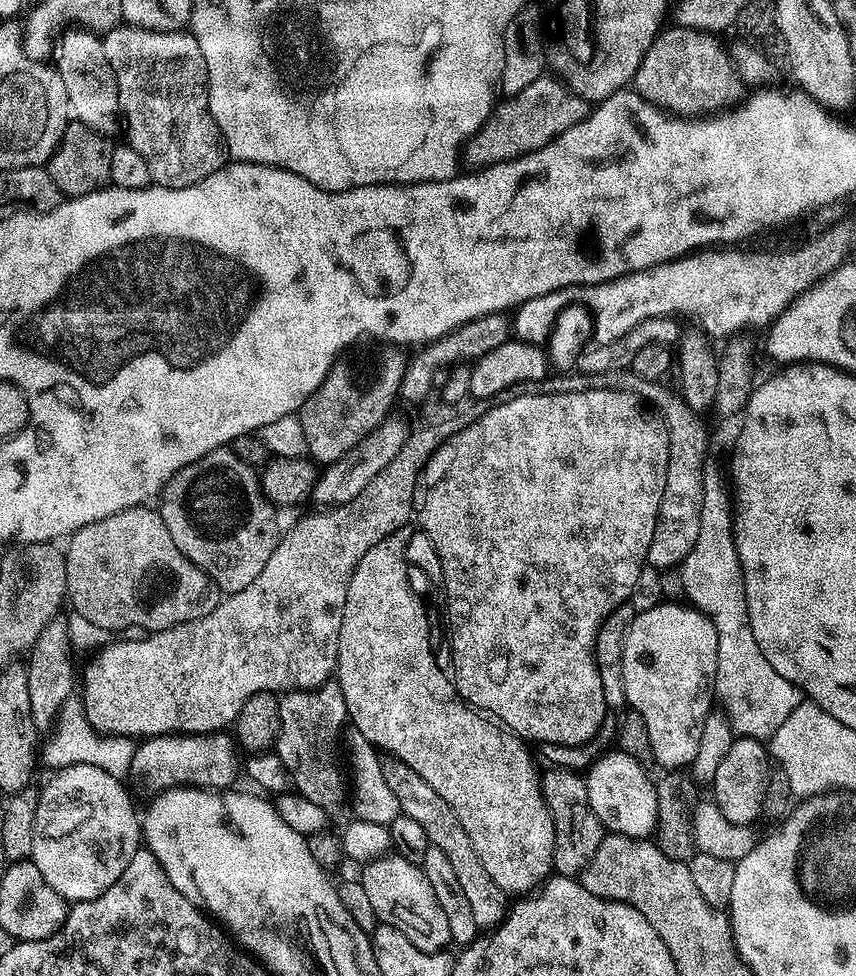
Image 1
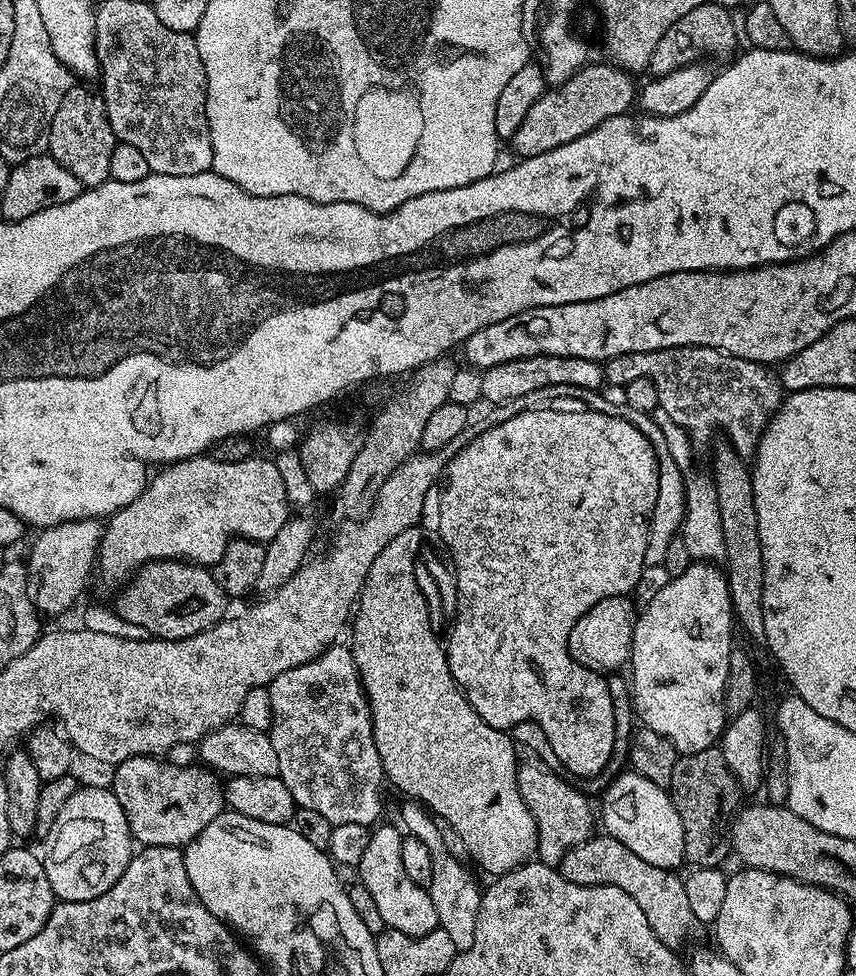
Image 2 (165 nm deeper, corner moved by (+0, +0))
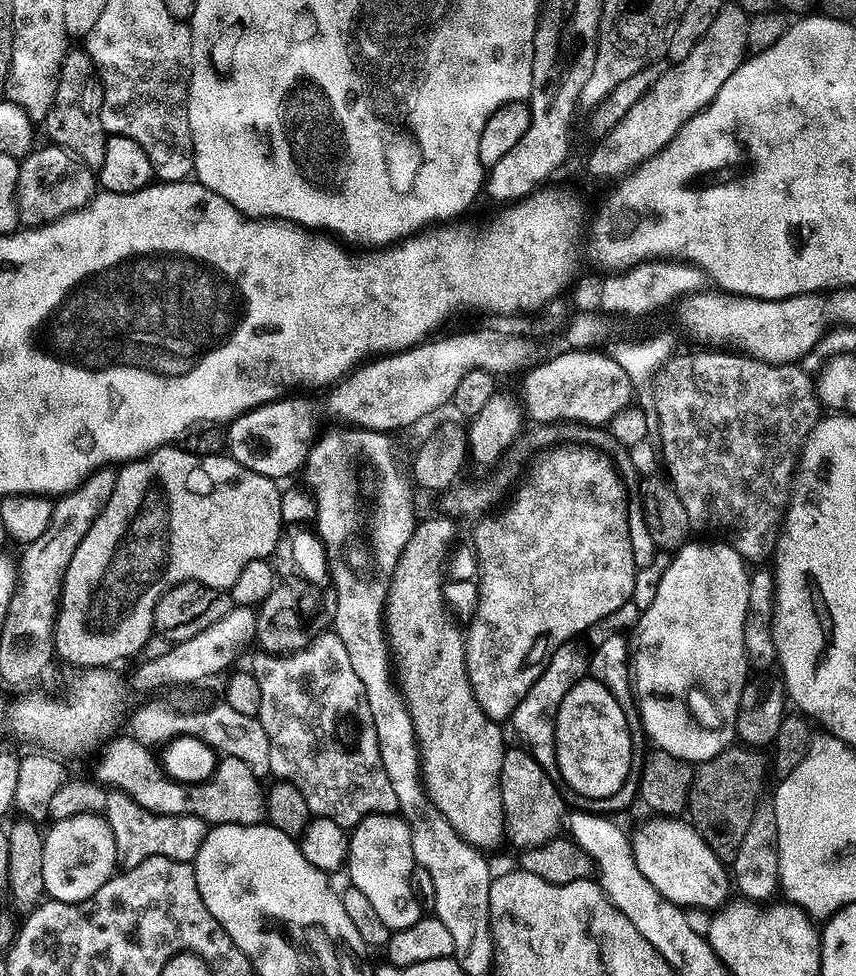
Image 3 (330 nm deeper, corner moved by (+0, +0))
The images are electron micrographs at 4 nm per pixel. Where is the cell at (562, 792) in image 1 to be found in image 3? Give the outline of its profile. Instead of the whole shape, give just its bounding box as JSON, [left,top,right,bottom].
[500,747,566,850]

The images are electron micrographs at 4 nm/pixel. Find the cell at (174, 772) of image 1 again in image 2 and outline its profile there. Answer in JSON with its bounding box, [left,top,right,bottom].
[110,756,226,848]

